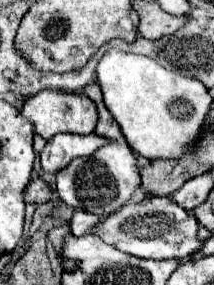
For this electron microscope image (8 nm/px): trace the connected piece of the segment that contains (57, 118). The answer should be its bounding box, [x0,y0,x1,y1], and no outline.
[21,89,97,141]

